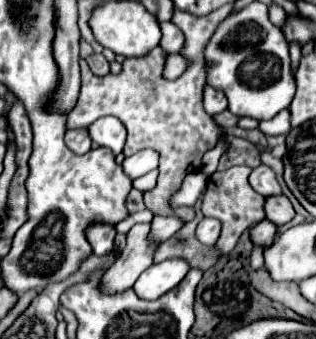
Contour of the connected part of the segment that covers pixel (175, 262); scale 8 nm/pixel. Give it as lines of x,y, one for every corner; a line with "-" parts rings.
169,258
157,264
151,264
141,278
135,282
133,290
143,300
157,300
171,288
175,288
185,274
189,272
189,264
183,258

